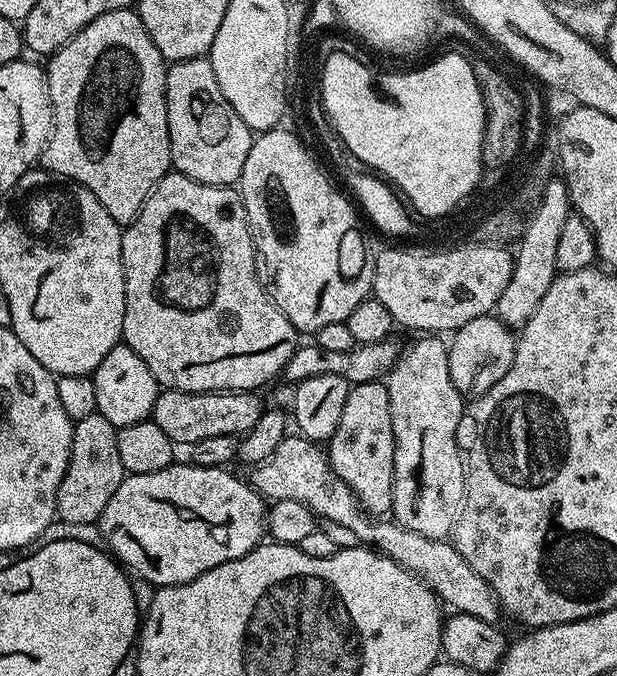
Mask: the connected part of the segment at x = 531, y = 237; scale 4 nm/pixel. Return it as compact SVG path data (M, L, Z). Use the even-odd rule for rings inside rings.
M560 178L549 180L540 195L536 213L528 221L522 238L515 245L510 282L506 282L506 290L502 290L502 298L498 298L494 309L495 315L509 328L519 330L526 322L530 322L530 318L534 318L534 310L538 310L538 302L542 302L546 290L550 290L550 282L554 282L558 274L558 238L572 211L567 184Z

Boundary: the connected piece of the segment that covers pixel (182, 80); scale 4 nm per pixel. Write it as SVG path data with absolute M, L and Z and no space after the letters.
M208 58L177 60L167 69L167 74L172 168L203 184L235 185L242 166L246 166L246 154L250 154L253 130L223 97Z

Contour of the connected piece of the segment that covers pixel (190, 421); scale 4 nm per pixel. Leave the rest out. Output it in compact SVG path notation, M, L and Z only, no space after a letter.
M164 390L159 393L152 407L150 419L165 432L173 445L191 446L214 434L245 434L258 422L266 409L252 390L238 392L178 392Z

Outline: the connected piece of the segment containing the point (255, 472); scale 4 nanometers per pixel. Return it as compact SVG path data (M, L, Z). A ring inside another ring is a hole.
M288 434L279 442L270 458L251 465L250 471L252 473L247 473L246 479L265 501L302 502L317 517L325 516L333 520L338 527L353 532L361 545L382 556L389 556L395 564L417 576L436 595L441 605L448 607L449 604L449 609L465 612L487 624L496 624L499 616L502 616L500 600L494 590L486 578L482 578L482 574L478 574L478 570L474 570L470 562L462 558L462 554L458 554L455 544L414 534L414 530L406 530L406 526L399 524L395 518L381 518L364 511L364 505L354 490L350 490L350 486L338 478L332 463L328 461L327 451L317 441L299 434Z

